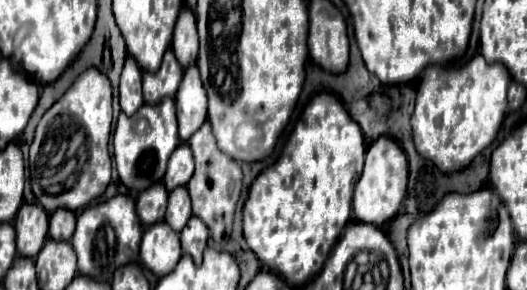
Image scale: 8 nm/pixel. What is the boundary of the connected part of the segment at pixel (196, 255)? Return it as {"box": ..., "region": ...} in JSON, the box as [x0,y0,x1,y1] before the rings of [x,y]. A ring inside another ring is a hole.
{"box":[180,216,210,264],"region":[[[192,216],[186,224],[186,228],[180,232],[182,252],[190,254],[194,258],[194,264],[202,264],[202,252],[206,248],[208,236],[210,236],[208,228],[198,216]]]}

